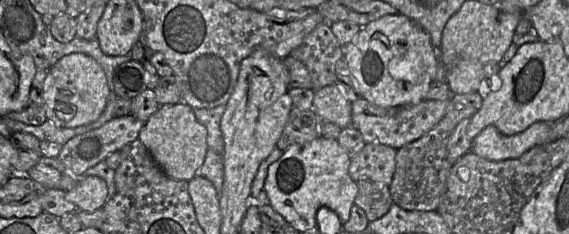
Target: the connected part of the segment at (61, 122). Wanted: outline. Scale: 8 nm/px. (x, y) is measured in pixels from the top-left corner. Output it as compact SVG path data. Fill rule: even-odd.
M84 53L66 55L47 71L42 91L46 118L59 128L89 124L104 111L109 91L106 74L94 58Z

